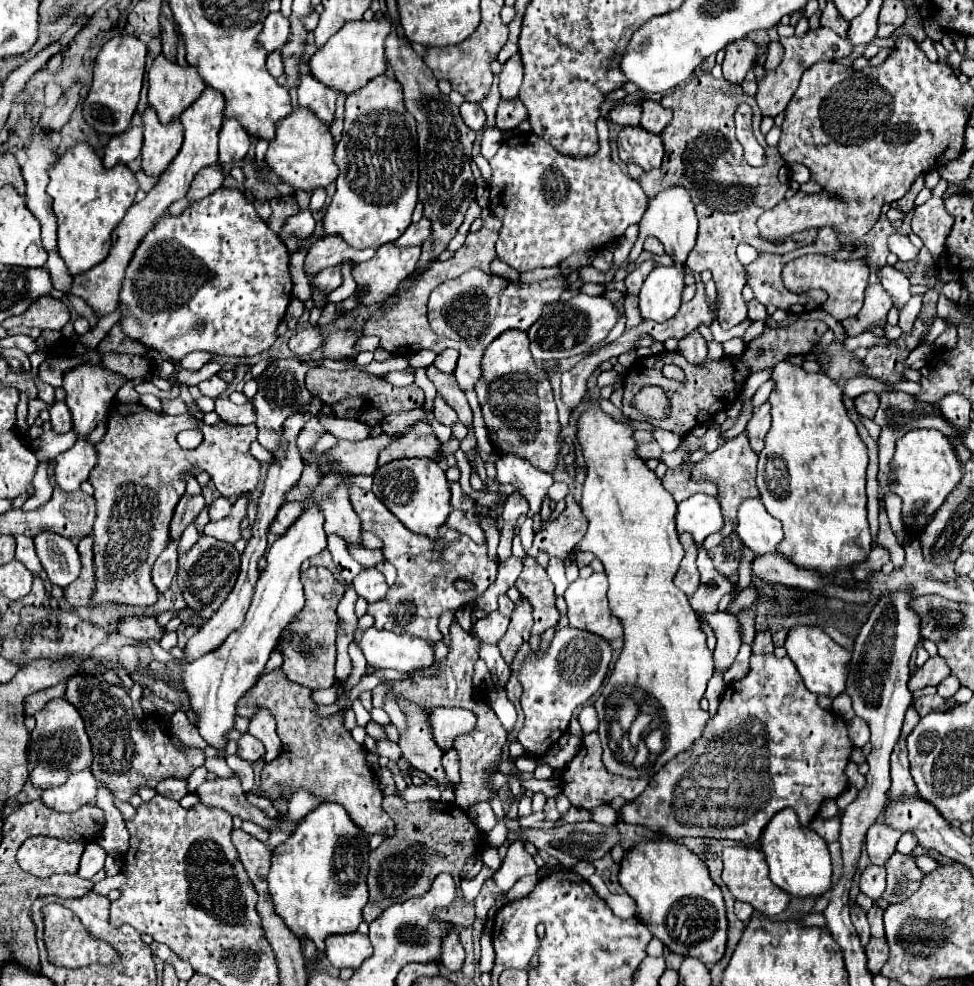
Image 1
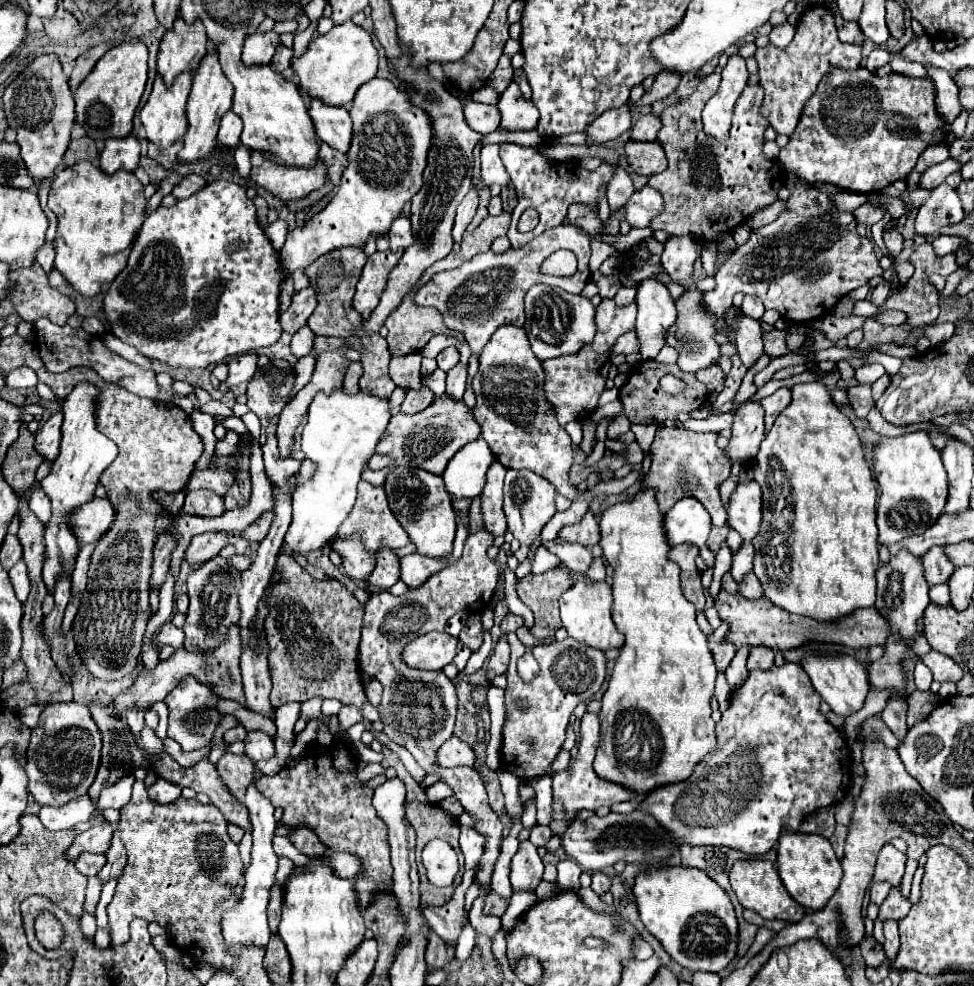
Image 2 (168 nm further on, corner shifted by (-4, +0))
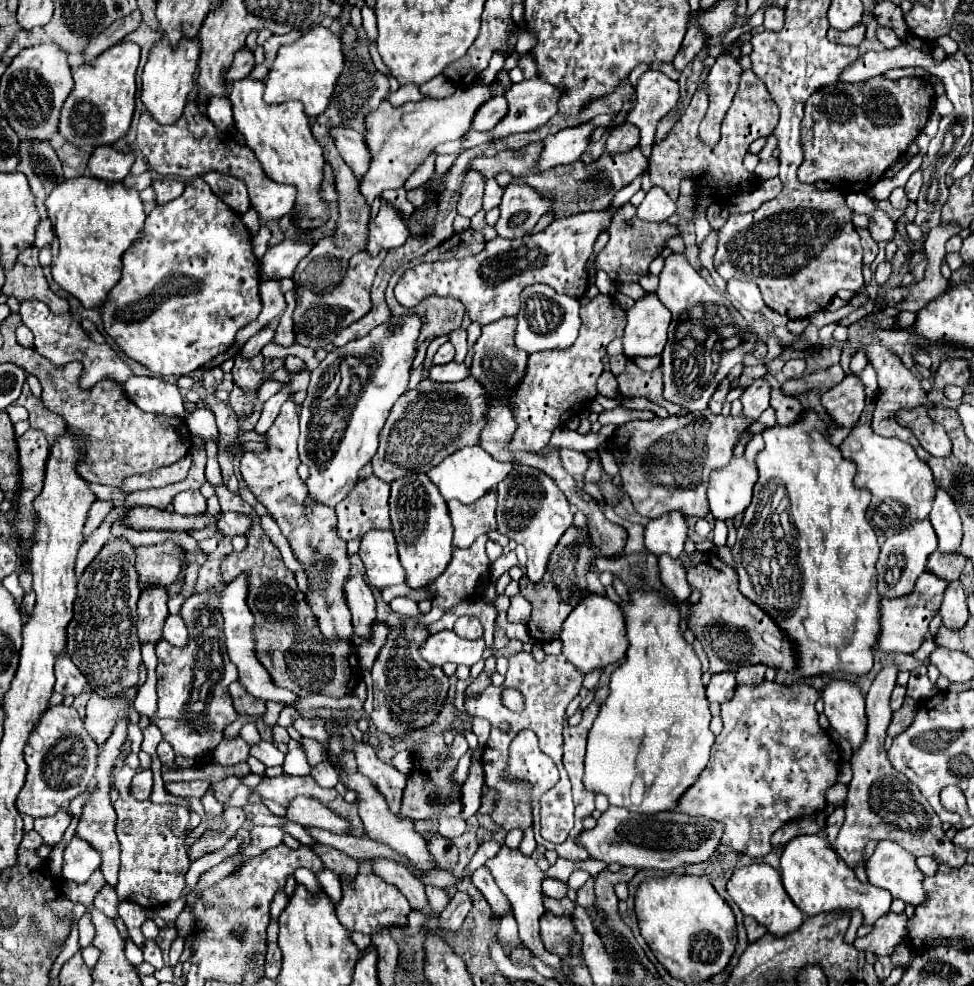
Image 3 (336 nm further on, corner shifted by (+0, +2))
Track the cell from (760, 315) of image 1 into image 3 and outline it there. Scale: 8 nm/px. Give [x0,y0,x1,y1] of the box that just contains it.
[727,280,765,312]

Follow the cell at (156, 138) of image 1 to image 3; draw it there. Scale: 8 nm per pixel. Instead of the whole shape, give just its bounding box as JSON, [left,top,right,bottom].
[141,38,199,126]

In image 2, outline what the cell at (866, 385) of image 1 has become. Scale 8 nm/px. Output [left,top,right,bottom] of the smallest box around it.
[855,364,885,382]

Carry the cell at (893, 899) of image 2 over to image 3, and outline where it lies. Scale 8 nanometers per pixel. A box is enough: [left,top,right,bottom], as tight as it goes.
[853,910,905,956]

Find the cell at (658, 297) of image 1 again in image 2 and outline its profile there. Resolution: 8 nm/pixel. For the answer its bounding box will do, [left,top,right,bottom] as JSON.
[635,278,677,360]

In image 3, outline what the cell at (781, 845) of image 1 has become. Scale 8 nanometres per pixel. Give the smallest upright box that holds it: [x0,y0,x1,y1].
[781,834,891,924]

